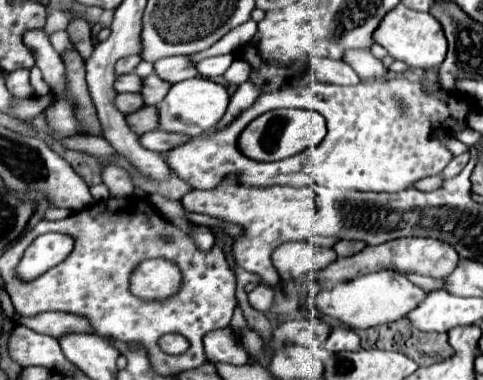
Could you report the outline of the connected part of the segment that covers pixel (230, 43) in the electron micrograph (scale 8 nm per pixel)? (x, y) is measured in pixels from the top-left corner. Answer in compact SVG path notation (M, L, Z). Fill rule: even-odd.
M249 20L228 32L220 41L209 48L209 57L232 53L247 44L257 31L257 23Z

